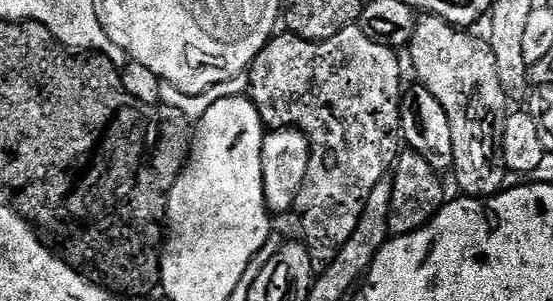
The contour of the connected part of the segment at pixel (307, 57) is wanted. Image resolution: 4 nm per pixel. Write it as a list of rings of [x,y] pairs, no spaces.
[[[352,26],[333,34],[328,40],[303,40],[300,36],[290,34],[276,35],[267,41],[267,45],[257,54],[247,72],[249,78],[249,99],[259,112],[264,125],[271,130],[298,130],[307,137],[307,145],[311,148],[309,168],[305,170],[305,182],[301,186],[301,194],[297,194],[297,202],[293,209],[294,215],[299,215],[299,224],[303,227],[302,239],[307,245],[307,252],[311,255],[312,265],[326,266],[337,258],[341,246],[353,238],[353,230],[357,230],[357,222],[361,222],[361,214],[365,210],[365,202],[369,202],[369,194],[373,194],[373,186],[381,182],[392,171],[395,157],[401,151],[401,133],[399,130],[399,101],[405,91],[403,84],[403,68],[399,65],[400,53],[389,46],[381,46],[369,38],[357,26]]]

